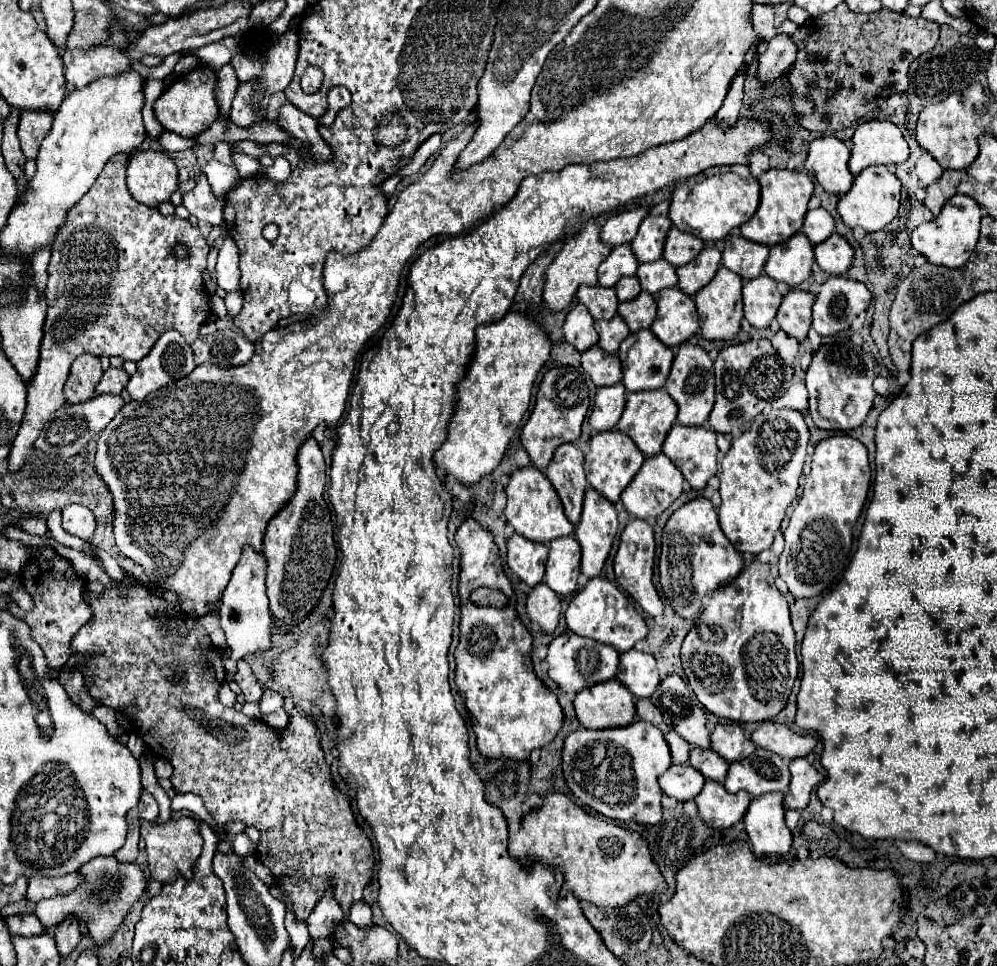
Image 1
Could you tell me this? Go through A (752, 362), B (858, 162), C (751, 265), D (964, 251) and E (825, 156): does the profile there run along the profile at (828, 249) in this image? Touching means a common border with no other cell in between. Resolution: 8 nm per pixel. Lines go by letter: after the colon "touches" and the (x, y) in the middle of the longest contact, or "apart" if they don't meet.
A: apart
B: apart
C: apart
D: apart
E: apart

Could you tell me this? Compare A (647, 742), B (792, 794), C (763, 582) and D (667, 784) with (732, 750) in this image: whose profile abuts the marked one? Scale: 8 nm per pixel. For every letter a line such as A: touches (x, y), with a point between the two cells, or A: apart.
A: apart
B: apart
C: touches (731, 720)
D: apart

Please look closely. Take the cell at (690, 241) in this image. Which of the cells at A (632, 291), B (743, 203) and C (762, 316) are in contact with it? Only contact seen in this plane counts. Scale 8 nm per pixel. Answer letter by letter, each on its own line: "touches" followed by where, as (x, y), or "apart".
A: apart
B: touches (689, 232)
C: apart

